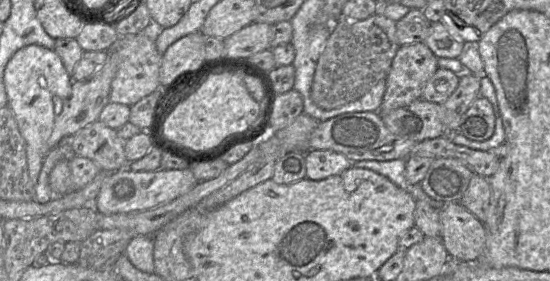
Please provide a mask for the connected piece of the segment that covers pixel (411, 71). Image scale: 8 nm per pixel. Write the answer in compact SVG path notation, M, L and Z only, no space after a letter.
M420 42L400 46L385 79L386 90L378 112L383 114L397 108L408 106L415 100L420 99L425 85L439 68L437 59L425 43Z

